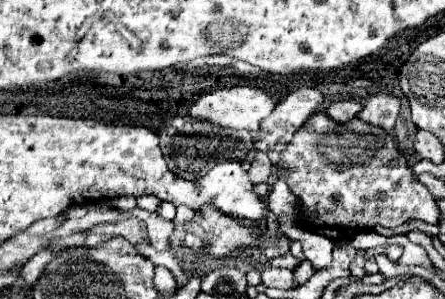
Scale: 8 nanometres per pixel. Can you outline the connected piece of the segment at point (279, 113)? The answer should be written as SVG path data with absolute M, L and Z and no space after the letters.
M300 87L298 91L290 93L284 101L280 101L270 117L266 117L258 129L258 135L252 133L254 147L264 151L272 165L278 165L280 153L290 143L292 135L304 125L304 121L320 109L324 97L320 91L310 87Z

